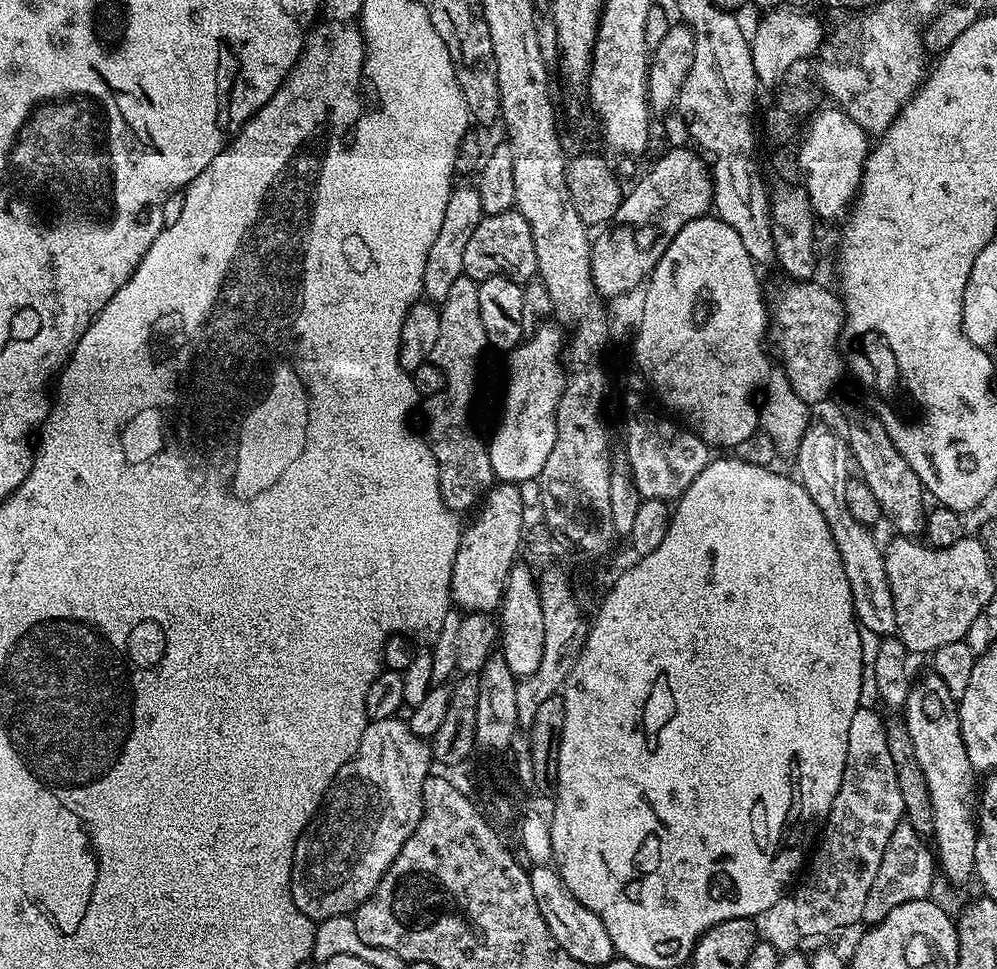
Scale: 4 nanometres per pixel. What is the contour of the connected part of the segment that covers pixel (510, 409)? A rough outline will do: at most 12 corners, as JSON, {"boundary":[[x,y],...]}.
{"boundary":[[542,324],[507,357],[493,477],[535,481],[556,441],[560,332]]}

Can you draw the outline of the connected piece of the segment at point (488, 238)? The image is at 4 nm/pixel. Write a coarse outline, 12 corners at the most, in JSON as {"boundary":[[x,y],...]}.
{"boundary":[[511,210],[478,222],[464,275],[537,275],[530,222]]}

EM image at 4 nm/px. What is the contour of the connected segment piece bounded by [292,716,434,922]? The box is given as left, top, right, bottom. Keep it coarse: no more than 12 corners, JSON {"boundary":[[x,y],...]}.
{"boundary":[[373,720],[292,859],[294,906],[355,913],[424,813],[429,741]]}

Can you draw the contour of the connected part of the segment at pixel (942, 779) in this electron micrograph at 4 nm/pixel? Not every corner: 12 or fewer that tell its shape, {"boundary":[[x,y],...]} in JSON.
{"boundary":[[940,676],[902,715],[934,806],[934,856],[964,884],[976,867],[978,784],[958,702]]}

